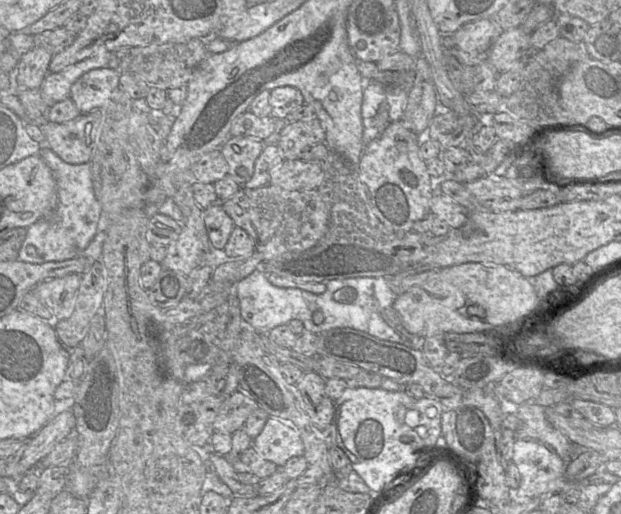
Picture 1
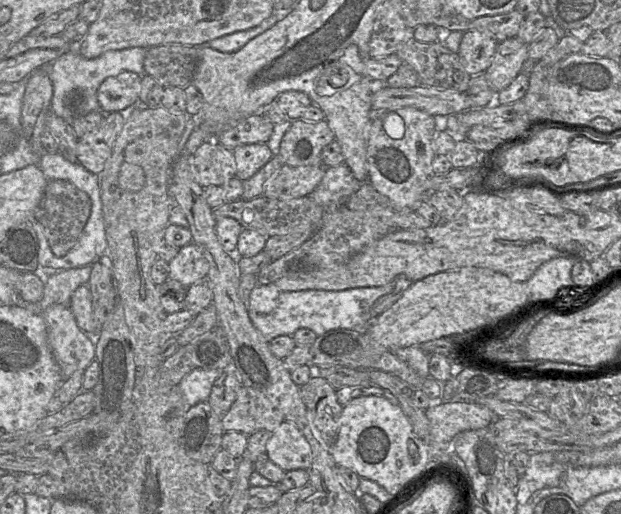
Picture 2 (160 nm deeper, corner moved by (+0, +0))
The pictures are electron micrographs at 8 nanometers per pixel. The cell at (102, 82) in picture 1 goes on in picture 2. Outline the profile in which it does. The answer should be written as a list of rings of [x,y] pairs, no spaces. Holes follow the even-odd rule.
[[[122,71],[106,78],[99,86],[97,99],[103,113],[118,111],[127,113],[139,99],[141,76],[130,71]]]

